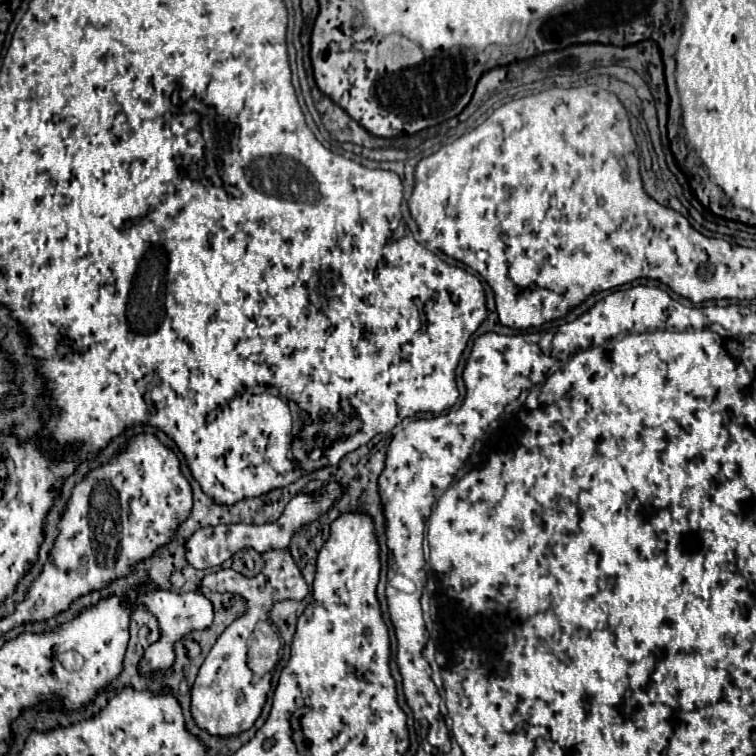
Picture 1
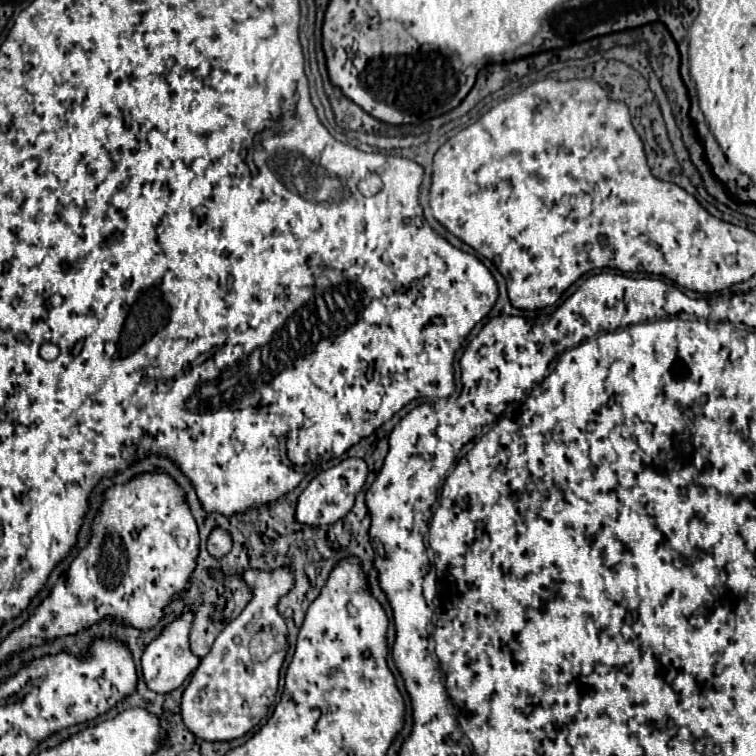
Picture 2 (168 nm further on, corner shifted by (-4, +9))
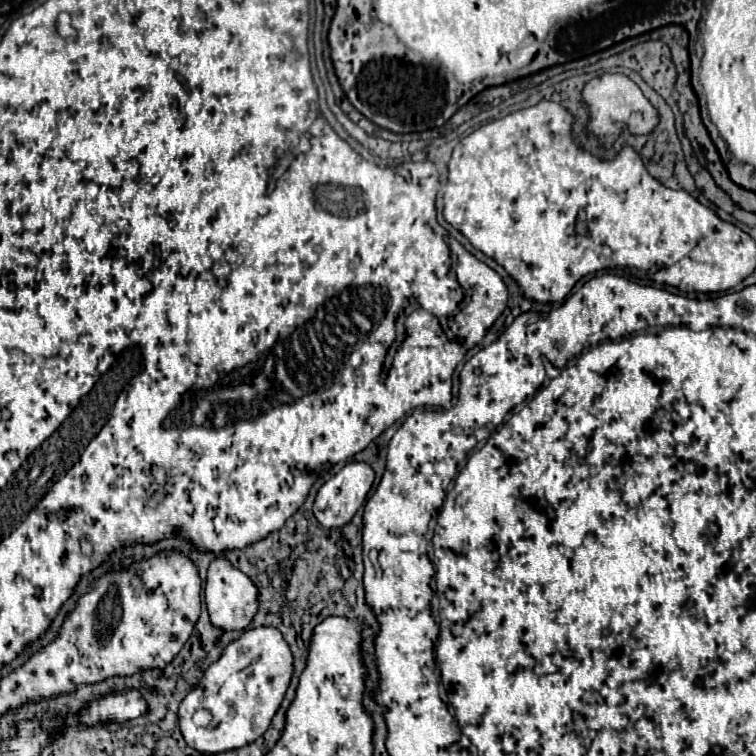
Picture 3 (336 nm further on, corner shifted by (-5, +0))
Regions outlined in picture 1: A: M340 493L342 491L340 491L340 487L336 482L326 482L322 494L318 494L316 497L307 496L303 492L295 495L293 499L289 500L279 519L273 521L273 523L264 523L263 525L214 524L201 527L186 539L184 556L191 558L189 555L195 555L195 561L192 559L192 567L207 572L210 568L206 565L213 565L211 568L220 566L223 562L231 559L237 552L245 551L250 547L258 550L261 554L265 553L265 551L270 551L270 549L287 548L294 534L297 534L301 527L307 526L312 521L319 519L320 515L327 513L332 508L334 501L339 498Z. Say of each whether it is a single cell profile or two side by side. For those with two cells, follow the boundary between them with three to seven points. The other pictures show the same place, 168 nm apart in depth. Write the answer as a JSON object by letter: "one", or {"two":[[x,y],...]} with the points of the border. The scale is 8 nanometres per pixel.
{"A":"one"}

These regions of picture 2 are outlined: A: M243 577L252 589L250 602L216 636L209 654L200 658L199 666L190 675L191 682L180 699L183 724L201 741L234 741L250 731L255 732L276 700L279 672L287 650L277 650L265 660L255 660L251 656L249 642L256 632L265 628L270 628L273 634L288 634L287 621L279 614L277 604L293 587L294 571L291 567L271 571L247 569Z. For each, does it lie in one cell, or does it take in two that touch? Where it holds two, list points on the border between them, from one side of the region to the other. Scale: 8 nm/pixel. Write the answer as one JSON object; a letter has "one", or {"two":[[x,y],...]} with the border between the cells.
{"A":"one"}

